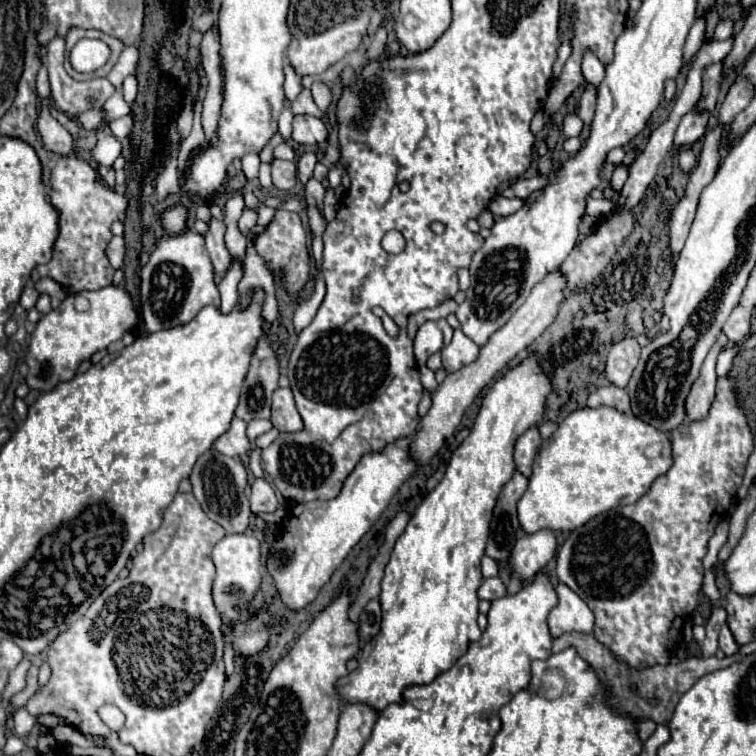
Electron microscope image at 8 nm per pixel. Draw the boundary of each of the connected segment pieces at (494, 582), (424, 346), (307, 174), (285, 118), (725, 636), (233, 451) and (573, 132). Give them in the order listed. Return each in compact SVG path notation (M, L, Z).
M500 577L484 579L484 583L478 589L478 597L486 599L486 601L494 601L494 599L500 599L504 595L506 595L506 585L502 583Z
M426 321L424 325L420 325L414 339L414 355L416 355L418 365L422 367L426 359L440 349L442 349L442 331L438 329L434 321Z
M304 153L298 161L298 179L302 183L306 183L310 177L312 177L312 171L314 171L314 165L318 163L318 155L316 153Z
M286 107L280 117L278 117L278 131L284 135L284 139L290 139L290 131L292 131L292 111L290 107Z
M724 625L722 631L720 631L720 639L718 639L718 643L720 643L720 649L724 651L726 657L730 657L730 655L734 655L734 653L738 651L738 643L734 641L734 637L732 637L732 633L730 633L730 629L728 629L726 625Z
M234 417L230 423L230 429L216 439L214 449L220 451L222 455L230 455L230 457L246 455L250 451L250 441L246 437L246 421Z
M566 115L564 117L564 139L570 139L570 137L578 137L580 135L580 129L582 129L582 121L576 115Z

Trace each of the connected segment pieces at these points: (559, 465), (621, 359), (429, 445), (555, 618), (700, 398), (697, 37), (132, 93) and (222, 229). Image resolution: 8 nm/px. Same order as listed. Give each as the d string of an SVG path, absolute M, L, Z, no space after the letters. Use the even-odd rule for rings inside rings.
M610 407L576 409L538 451L528 489L518 501L518 521L524 533L536 533L540 529L574 531L598 513L638 501L650 489L654 477L666 473L666 469L670 469L670 441L666 433L658 433L658 429L638 421L634 415L624 415Z
M634 337L616 343L606 359L606 379L616 387L626 387L640 357L640 345Z
M560 271L550 273L542 283L538 283L532 289L526 303L508 319L508 323L490 335L488 343L480 349L480 357L476 361L472 361L470 365L462 367L456 373L446 375L444 383L432 395L432 407L426 413L426 417L420 421L420 427L418 427L414 441L412 441L412 457L418 461L418 465L428 463L430 457L442 447L446 435L454 433L464 411L474 403L474 399L482 393L482 389L492 383L494 375L500 369L504 369L532 341L536 341L544 333L544 329L554 321L554 317L560 311L560 303L564 299L564 287L566 287L566 279L562 277L562 273Z
M556 585L558 605L550 611L548 625L552 637L560 637L570 631L578 633L592 633L594 631L594 615L588 605L566 585Z
M722 333L702 365L700 379L694 383L694 389L690 391L690 397L686 399L686 415L690 421L694 421L694 417L702 417L702 413L706 413L706 409L710 409L710 405L714 401L714 389L716 389L716 379L718 379L716 377L716 359L718 359L718 353L726 345L728 345L728 337Z
M706 13L696 19L696 23L692 25L692 29L688 33L688 39L684 45L684 63L688 63L692 59L692 55L702 47L702 43L706 41L704 33L706 33Z
M130 75L130 77L124 79L124 83L122 83L122 91L124 91L124 99L126 99L126 103L132 105L134 99L136 99L136 93L138 93L138 85L136 85L136 77L134 77L134 75Z
M212 219L210 221L210 231L206 235L206 249L208 249L212 265L214 265L216 285L222 281L222 277L230 269L230 255L228 255L226 245L224 245L224 233L226 233L226 225L218 219Z

